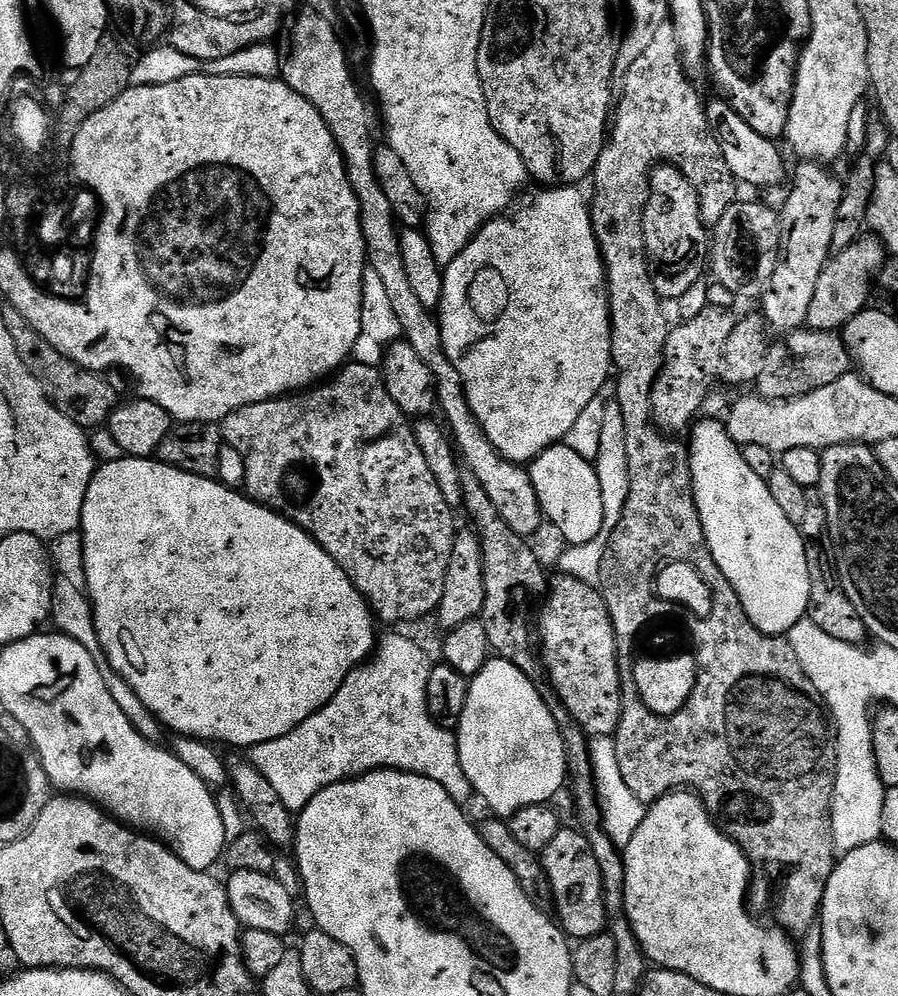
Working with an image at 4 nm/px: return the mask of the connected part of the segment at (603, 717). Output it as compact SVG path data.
M561 575L560 581L551 585L544 609L538 612L538 644L542 649L542 663L546 680L556 691L555 699L566 706L574 722L589 738L615 737L622 718L624 698L620 695L620 658L616 646L616 631L608 613L603 595L593 585L576 580L573 576Z

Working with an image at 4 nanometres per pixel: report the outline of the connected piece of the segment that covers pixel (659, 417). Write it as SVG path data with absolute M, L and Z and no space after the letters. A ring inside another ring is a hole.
M708 307L693 321L677 323L671 329L665 344L664 365L652 383L652 421L661 432L687 433L701 415L700 407L707 402L716 380L718 384L722 376L726 342L737 321L732 314L726 308Z

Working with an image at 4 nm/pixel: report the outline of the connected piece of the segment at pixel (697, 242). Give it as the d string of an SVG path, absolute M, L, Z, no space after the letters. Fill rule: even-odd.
M662 163L651 169L648 190L649 193L642 204L642 245L644 244L645 250L648 251L648 260L652 263L652 268L650 267L650 279L652 285L657 288L657 294L660 295L661 300L664 302L669 302L669 300L671 300L671 302L677 302L692 286L694 286L695 283L705 279L706 269L710 264L710 228L709 225L704 223L704 219L700 213L700 199L696 193L696 188L677 170L676 167L674 167L674 165Z

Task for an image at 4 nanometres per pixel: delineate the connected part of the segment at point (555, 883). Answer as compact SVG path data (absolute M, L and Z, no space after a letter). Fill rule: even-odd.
M561 827L558 838L554 838L542 854L542 863L552 887L555 919L573 941L579 942L601 935L610 921L604 905L604 883L602 870L598 870L598 858L594 858L583 831L573 828Z

